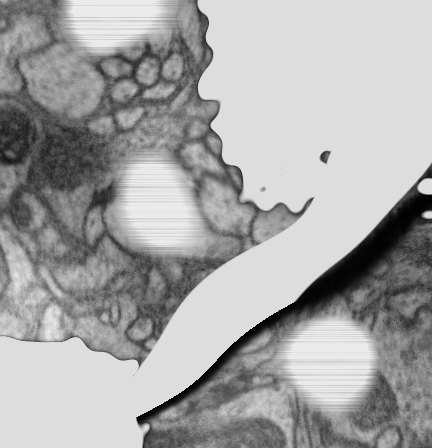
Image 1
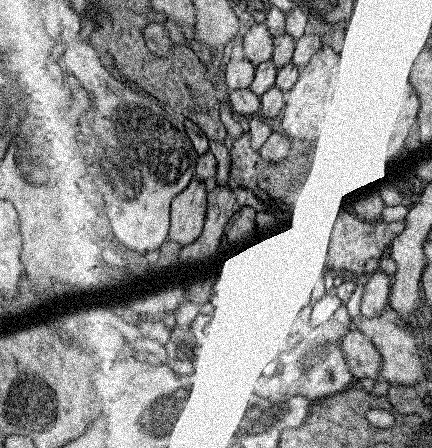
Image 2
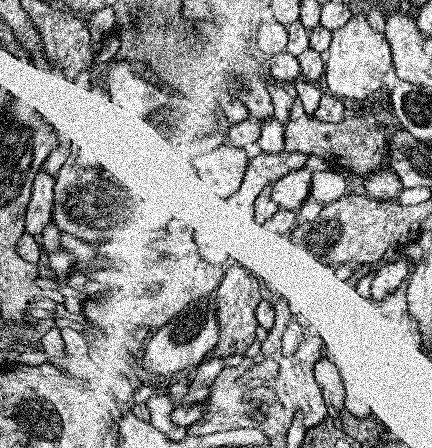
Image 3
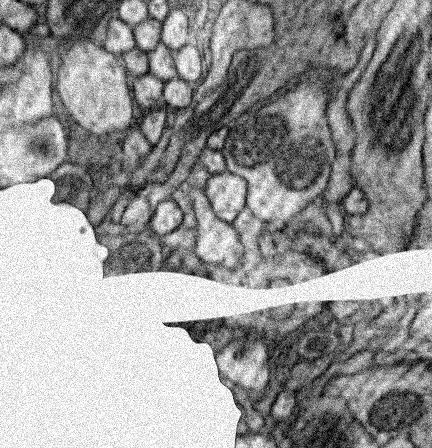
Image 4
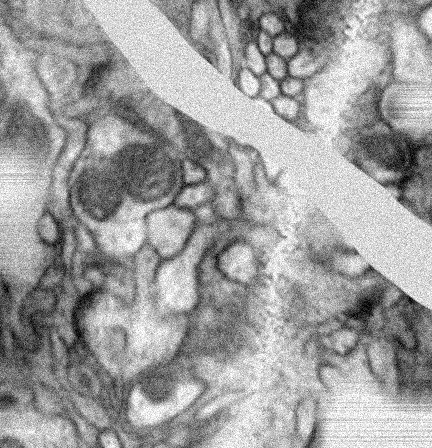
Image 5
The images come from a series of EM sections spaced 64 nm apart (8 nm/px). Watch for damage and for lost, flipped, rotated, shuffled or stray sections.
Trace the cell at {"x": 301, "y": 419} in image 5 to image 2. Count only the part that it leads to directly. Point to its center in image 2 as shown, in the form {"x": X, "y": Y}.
{"x": 160, "y": 407}

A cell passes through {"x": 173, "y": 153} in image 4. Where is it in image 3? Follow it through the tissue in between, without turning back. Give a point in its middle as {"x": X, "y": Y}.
{"x": 282, "y": 102}

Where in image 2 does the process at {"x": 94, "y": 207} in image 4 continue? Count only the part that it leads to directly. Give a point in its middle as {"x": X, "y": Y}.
{"x": 370, "y": 207}

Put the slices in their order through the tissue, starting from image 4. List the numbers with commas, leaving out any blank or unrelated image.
4, 5, 3, 2, 1

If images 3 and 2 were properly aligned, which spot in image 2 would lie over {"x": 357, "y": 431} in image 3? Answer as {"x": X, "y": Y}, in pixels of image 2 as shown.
{"x": 401, "y": 396}

